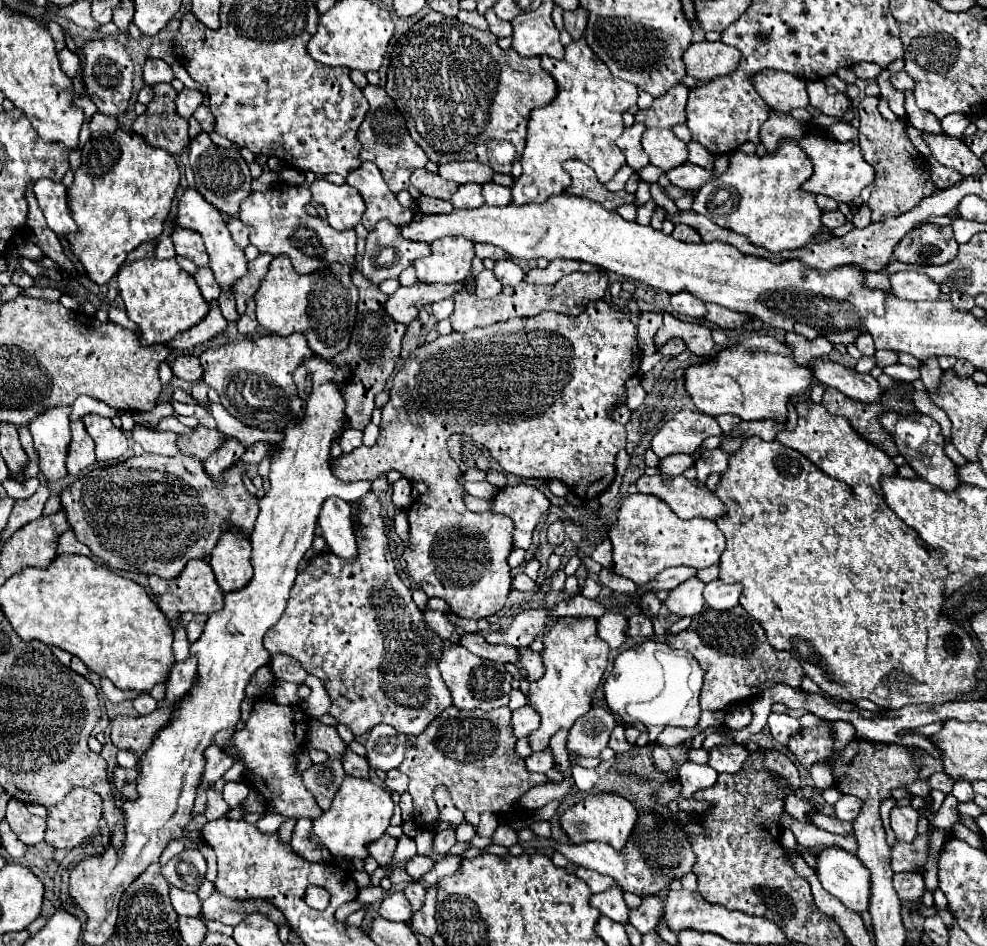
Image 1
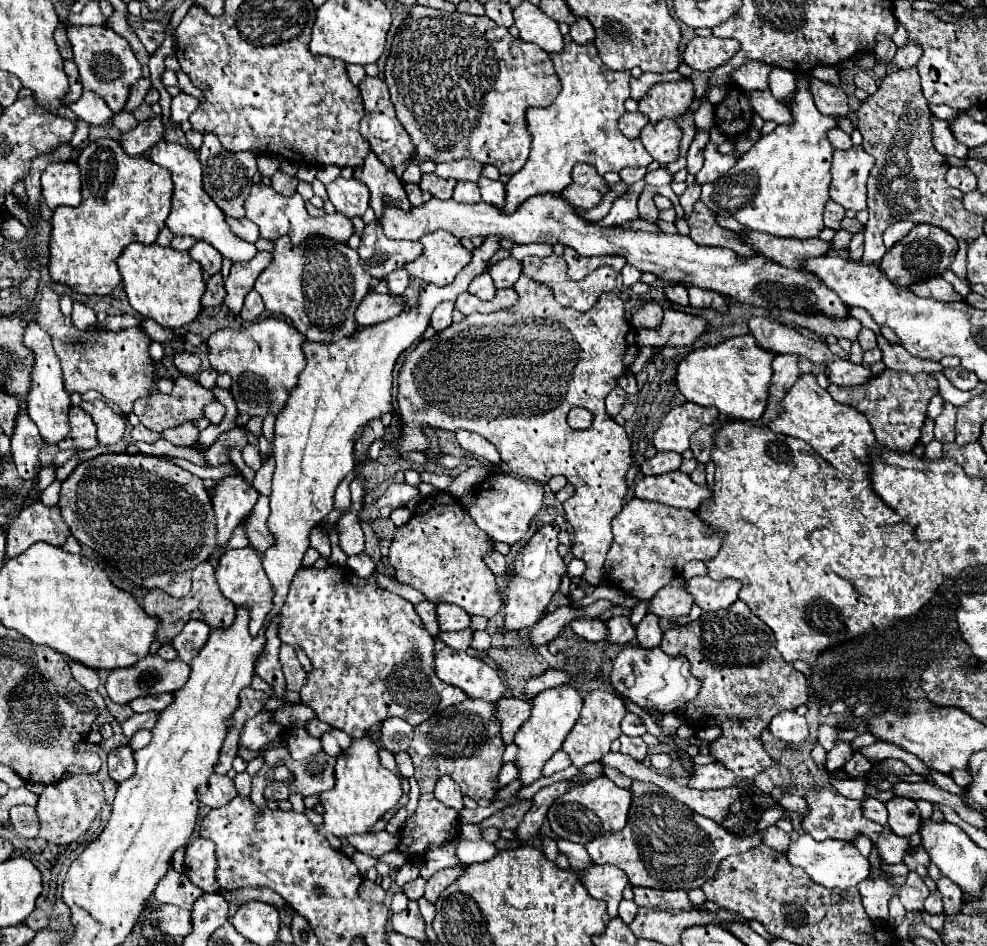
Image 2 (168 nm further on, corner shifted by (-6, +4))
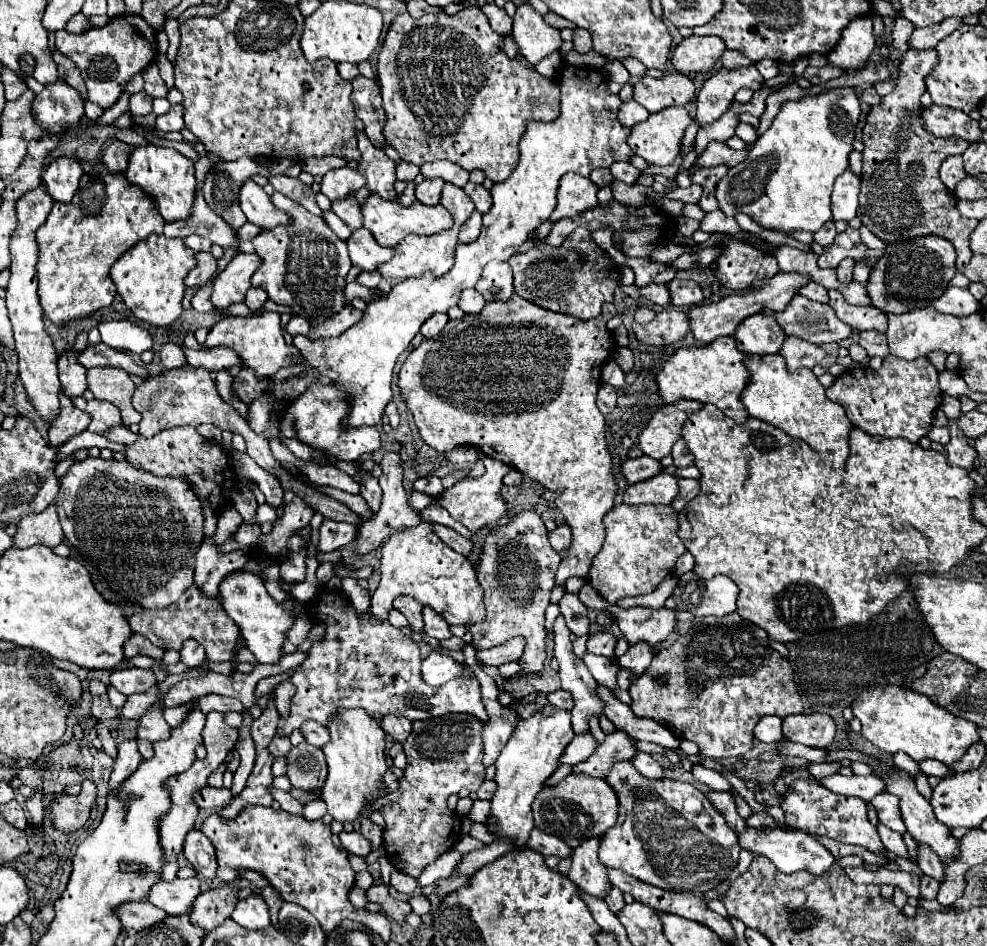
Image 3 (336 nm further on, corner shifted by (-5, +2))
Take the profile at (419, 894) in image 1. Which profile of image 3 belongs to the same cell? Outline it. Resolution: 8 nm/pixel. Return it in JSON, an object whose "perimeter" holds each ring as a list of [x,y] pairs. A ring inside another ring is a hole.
{"perimeter":[[[394,869],[394,871],[392,871],[390,885],[392,885],[396,891],[404,893],[404,895],[412,895],[412,893],[414,893],[414,889],[418,889],[418,881],[416,881],[414,877],[410,877],[410,875],[406,875],[406,873],[402,873],[402,871],[398,871],[398,869]]]}

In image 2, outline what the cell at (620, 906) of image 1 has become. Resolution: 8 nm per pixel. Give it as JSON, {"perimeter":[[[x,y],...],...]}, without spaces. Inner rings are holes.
{"perimeter":[[[591,865],[591,869],[577,871],[583,887],[591,897],[603,899],[607,903],[609,917],[617,915],[617,905],[623,899],[623,889],[627,887],[627,875],[613,865]]]}

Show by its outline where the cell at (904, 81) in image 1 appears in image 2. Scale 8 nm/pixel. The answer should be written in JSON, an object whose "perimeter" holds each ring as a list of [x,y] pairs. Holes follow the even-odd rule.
{"perimeter":[[[907,41],[903,47],[897,49],[893,61],[897,63],[899,69],[907,69],[907,67],[917,65],[919,57],[921,57],[921,49],[919,49],[919,45],[915,45],[913,41]]]}

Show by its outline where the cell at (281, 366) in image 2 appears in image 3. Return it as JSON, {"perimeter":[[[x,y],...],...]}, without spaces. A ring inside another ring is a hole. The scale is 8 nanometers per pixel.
{"perimeter":[[[264,311],[252,317],[226,317],[210,329],[206,345],[228,347],[236,351],[242,361],[242,367],[252,369],[258,379],[272,379],[280,369],[304,363],[302,353],[294,345],[286,343],[280,327],[280,315],[274,311]]]}

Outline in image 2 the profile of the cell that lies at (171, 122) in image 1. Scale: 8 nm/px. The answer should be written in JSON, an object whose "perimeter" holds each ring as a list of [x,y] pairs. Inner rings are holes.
{"perimeter":[[[155,117],[153,121],[139,123],[133,131],[123,133],[119,143],[123,145],[123,151],[129,155],[143,155],[157,141],[161,141],[163,135],[165,135],[165,127],[161,123],[161,117]]]}

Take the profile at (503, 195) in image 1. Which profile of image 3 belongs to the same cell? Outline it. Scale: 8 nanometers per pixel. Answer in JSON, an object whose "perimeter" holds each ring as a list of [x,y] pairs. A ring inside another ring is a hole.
{"perimeter":[[[466,183],[464,185],[464,191],[466,191],[466,195],[474,201],[474,205],[476,205],[476,209],[480,211],[480,213],[486,213],[490,207],[492,207],[492,195],[490,195],[490,191],[484,187],[484,185],[476,185],[476,183]]]}

